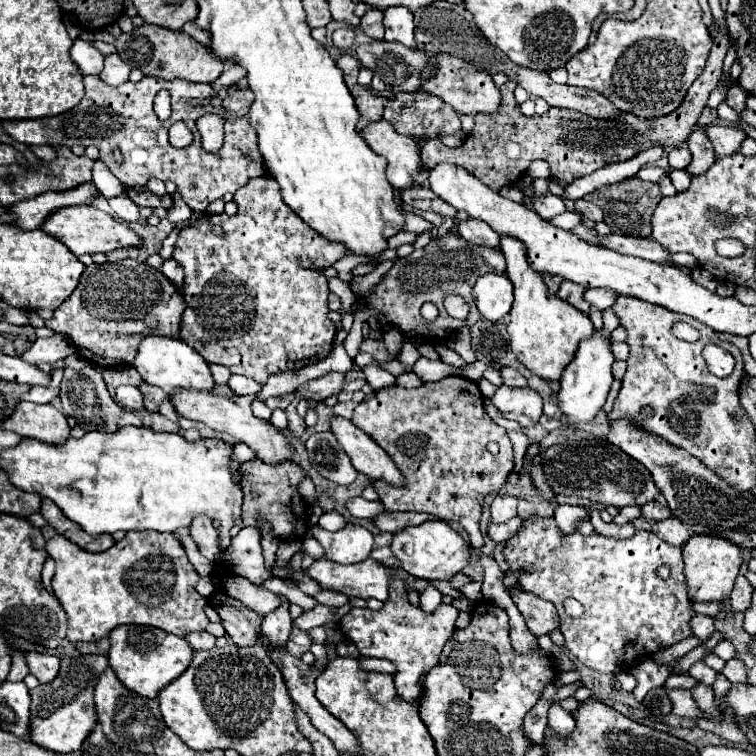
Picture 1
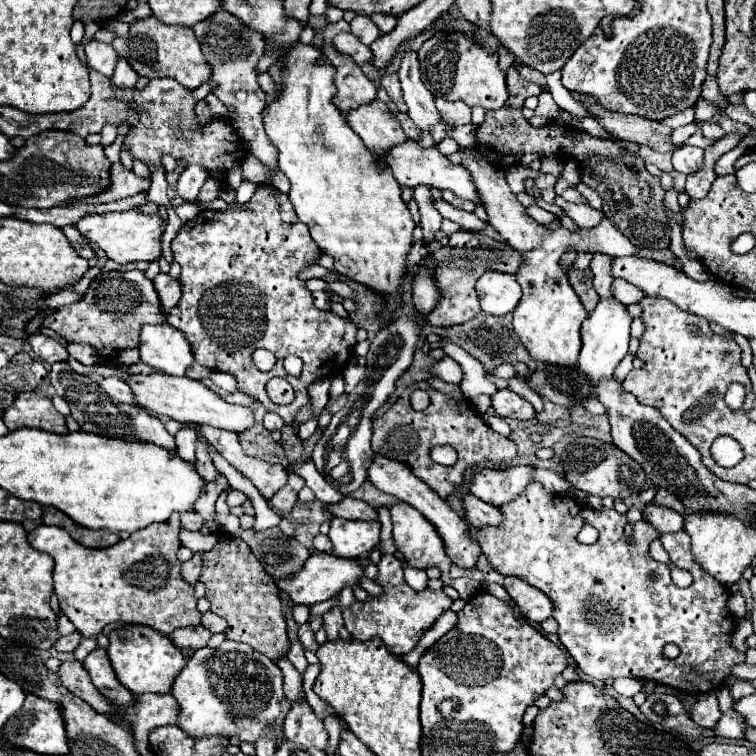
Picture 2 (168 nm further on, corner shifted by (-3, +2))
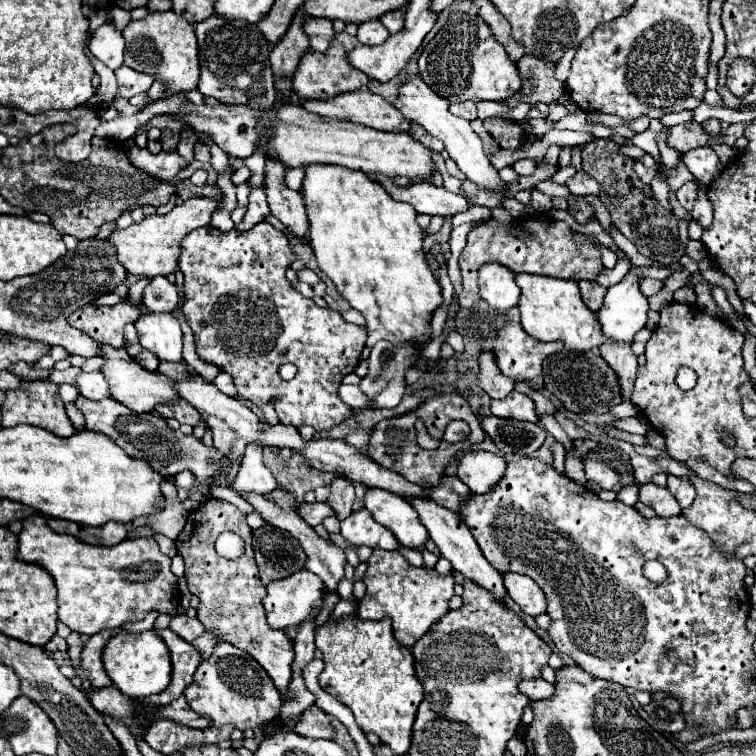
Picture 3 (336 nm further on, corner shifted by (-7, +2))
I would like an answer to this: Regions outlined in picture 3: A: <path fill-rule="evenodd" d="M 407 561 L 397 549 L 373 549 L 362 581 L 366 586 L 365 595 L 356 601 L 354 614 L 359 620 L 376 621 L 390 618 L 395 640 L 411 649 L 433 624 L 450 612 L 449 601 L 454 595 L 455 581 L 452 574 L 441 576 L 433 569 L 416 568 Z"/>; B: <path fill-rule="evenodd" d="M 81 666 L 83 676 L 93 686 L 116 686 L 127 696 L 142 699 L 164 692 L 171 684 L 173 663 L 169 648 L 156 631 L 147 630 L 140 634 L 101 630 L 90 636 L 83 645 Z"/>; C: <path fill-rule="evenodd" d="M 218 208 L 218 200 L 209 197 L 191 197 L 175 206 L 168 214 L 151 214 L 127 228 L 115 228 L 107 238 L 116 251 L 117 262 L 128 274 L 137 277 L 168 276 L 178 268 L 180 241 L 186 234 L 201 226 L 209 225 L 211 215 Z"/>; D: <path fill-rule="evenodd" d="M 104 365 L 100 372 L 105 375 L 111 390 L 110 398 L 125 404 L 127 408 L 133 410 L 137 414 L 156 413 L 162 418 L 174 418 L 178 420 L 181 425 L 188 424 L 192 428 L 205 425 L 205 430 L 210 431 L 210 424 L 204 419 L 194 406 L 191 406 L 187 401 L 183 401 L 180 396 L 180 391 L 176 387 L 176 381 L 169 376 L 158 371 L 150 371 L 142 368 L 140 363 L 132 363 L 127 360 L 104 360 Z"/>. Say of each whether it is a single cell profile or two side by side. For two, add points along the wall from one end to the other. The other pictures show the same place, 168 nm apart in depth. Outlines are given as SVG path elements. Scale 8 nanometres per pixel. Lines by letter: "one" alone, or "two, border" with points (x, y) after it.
A: one
B: two, border (115, 631), (107, 640), (101, 657), (106, 674), (114, 685)
C: one
D: two, border (183, 401), (160, 403), (153, 410), (154, 412)

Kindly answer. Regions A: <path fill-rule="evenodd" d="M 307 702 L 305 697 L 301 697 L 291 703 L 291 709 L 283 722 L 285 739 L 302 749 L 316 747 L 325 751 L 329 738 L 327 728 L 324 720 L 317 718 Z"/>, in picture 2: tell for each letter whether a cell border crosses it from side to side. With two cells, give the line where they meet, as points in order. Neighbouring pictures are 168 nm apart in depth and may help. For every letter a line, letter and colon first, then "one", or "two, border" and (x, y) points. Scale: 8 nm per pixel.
A: one

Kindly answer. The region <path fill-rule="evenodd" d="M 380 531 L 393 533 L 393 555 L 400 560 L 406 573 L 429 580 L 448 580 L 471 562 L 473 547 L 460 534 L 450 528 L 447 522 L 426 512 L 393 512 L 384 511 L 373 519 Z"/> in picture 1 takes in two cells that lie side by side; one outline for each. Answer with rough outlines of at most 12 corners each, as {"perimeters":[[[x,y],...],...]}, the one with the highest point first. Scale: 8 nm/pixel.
{"perimeters":[[[426,512],[380,513],[373,522],[380,531],[395,533],[436,521]],[[447,522],[393,533],[406,573],[448,580],[473,547]]]}

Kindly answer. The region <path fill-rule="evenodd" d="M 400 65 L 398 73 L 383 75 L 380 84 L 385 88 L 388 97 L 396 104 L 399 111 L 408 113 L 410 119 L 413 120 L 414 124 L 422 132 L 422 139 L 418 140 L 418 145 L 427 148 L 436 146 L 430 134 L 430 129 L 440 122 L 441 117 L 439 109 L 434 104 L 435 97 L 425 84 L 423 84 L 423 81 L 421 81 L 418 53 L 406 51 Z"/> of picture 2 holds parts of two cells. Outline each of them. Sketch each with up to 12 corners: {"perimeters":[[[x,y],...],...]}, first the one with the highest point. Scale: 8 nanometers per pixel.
{"perimeters":[[[406,51],[398,76],[418,145],[436,146],[430,129],[441,117],[421,81],[418,53]],[[398,73],[383,75],[380,84],[399,111],[408,113]]]}

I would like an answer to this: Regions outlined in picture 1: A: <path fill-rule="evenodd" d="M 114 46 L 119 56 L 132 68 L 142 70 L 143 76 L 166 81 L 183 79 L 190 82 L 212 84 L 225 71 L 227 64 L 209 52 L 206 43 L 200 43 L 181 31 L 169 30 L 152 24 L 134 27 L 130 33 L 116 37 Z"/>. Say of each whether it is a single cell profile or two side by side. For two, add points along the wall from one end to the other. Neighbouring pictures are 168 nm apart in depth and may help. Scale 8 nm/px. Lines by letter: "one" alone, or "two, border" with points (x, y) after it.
A: one

